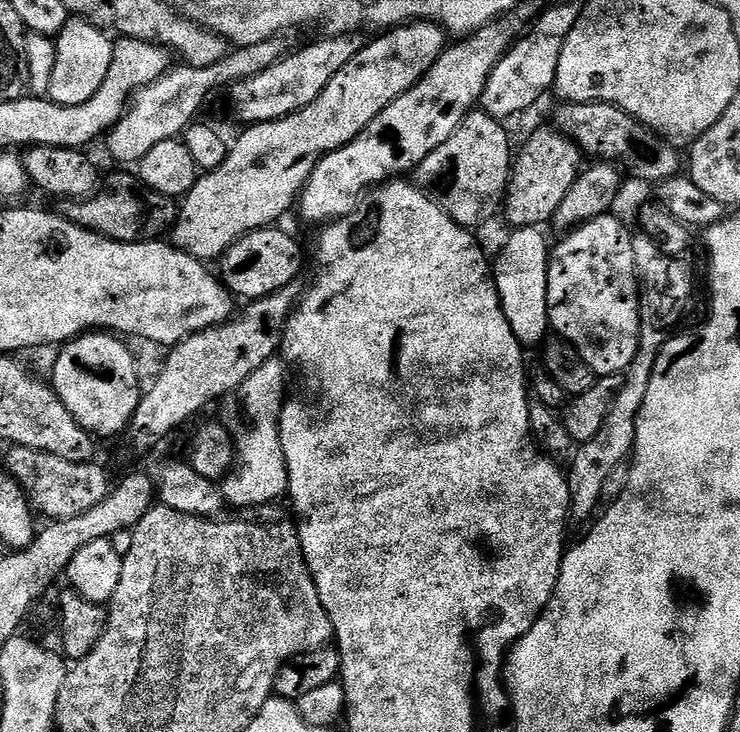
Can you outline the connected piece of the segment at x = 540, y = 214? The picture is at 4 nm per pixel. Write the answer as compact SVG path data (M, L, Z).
M555 126L536 128L514 156L512 175L508 177L508 191L504 194L502 216L512 223L513 229L540 228L551 221L562 198L582 171L582 153L569 136L561 134Z

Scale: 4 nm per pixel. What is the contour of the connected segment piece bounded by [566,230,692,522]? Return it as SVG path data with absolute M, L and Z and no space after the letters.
M640 230L633 235L634 262L636 279L640 282L639 302L639 344L638 353L622 378L622 383L610 414L594 438L583 441L572 454L566 470L567 489L570 490L569 515L573 521L588 519L601 505L601 492L607 475L620 463L625 463L636 444L637 416L645 402L650 374L653 373L657 355L670 338L672 329L679 322L682 312L688 308L688 299L692 296L692 284L684 273L682 265L671 255L665 254L654 242L650 234Z

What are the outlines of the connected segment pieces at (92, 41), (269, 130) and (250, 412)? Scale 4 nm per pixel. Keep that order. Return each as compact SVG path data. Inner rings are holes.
M69 19L68 25L55 37L56 61L54 62L54 74L48 83L47 99L55 104L81 104L86 102L96 92L98 86L102 86L102 78L106 78L106 70L110 70L110 58L112 57L113 41L108 40L109 33L96 27L95 23L87 19Z
M409 22L377 36L380 37L365 43L358 55L350 58L350 62L346 62L346 66L342 66L330 82L326 82L326 90L322 90L310 106L280 120L245 127L245 132L236 141L231 141L228 157L217 168L205 171L188 195L183 197L176 222L170 229L170 240L175 247L184 249L195 260L212 262L223 256L226 249L247 232L280 222L291 208L293 211L316 163L326 154L358 138L358 134L362 134L362 130L366 130L366 126L370 126L370 122L374 122L374 118L378 118L378 114L382 114L394 98L406 94L406 90L414 87L428 73L446 47L445 29L435 22Z
M273 358L266 361L238 390L240 405L228 408L226 427L236 446L236 465L222 481L225 501L239 510L247 510L261 504L271 504L288 491L288 467L282 454L280 441L280 409L284 407L286 393L284 383L289 369L285 361Z

